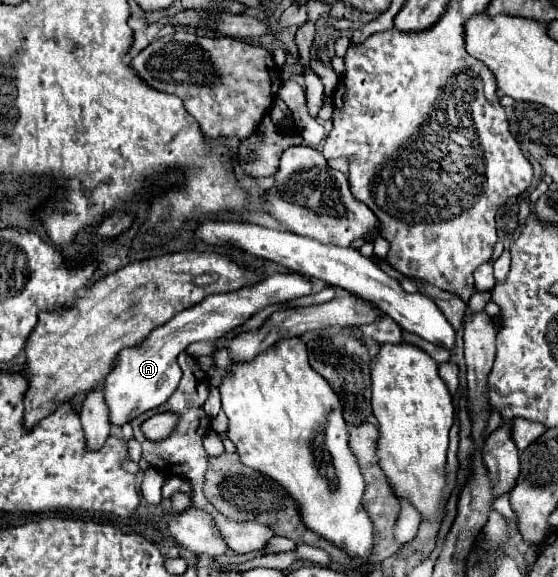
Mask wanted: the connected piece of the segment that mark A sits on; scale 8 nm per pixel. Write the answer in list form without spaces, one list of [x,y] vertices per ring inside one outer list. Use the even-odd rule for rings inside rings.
[[[271,274],[269,278],[261,280],[259,284],[243,286],[243,288],[227,292],[227,294],[207,296],[203,302],[199,302],[187,310],[181,310],[169,322],[155,328],[143,344],[139,344],[137,348],[119,352],[119,356],[113,364],[113,370],[107,374],[105,384],[103,384],[103,394],[105,394],[107,408],[109,408],[109,422],[123,426],[133,416],[143,414],[143,412],[167,402],[181,380],[181,368],[177,368],[177,356],[191,342],[217,340],[225,332],[229,332],[235,326],[249,320],[255,312],[263,310],[265,306],[289,302],[293,298],[301,298],[307,294],[311,294],[309,278],[305,278],[301,274]]]

